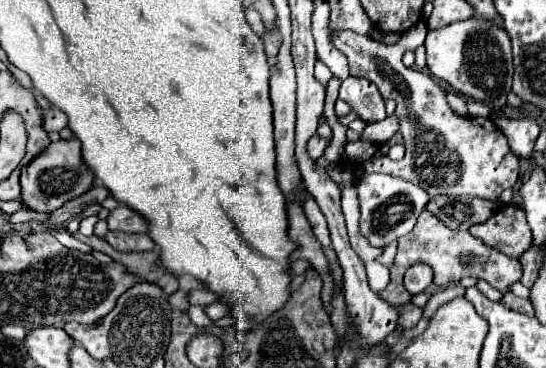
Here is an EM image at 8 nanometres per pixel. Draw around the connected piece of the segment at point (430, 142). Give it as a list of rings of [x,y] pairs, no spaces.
[[[417,22],[409,32],[401,34],[397,44],[383,44],[367,36],[357,36],[355,32],[335,32],[333,44],[339,52],[349,58],[351,76],[361,76],[371,80],[381,96],[393,98],[397,102],[395,114],[401,120],[401,134],[405,138],[405,156],[399,162],[387,156],[371,158],[359,164],[361,174],[383,172],[389,176],[399,176],[421,186],[429,196],[477,196],[497,202],[501,192],[513,188],[519,178],[519,158],[511,152],[505,134],[489,118],[457,116],[447,100],[445,90],[425,72],[407,68],[401,58],[407,50],[415,50],[425,42],[427,26]]]

